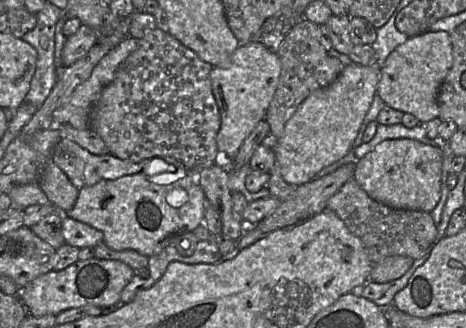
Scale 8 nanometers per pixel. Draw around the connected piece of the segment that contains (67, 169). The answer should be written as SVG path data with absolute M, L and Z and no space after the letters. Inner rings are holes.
M65 137L55 146L51 159L79 190L103 179L115 180L141 173L152 160L131 162L110 153L97 155Z

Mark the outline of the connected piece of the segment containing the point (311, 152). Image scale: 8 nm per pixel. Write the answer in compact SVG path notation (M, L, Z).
M352 64L327 87L312 93L287 122L275 149L276 161L284 180L301 186L314 180L317 173L352 149L367 115L381 78L381 68Z

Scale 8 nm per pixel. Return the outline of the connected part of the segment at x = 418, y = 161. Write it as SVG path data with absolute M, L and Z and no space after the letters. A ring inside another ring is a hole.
M389 139L355 163L354 178L374 200L396 209L431 213L441 198L443 152L417 140Z

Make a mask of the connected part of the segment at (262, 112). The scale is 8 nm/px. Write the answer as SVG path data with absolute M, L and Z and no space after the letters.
M262 41L239 46L223 64L213 67L210 73L212 91L221 113L217 147L227 163L235 159L246 138L260 121L265 120L281 70L278 54L268 51Z

